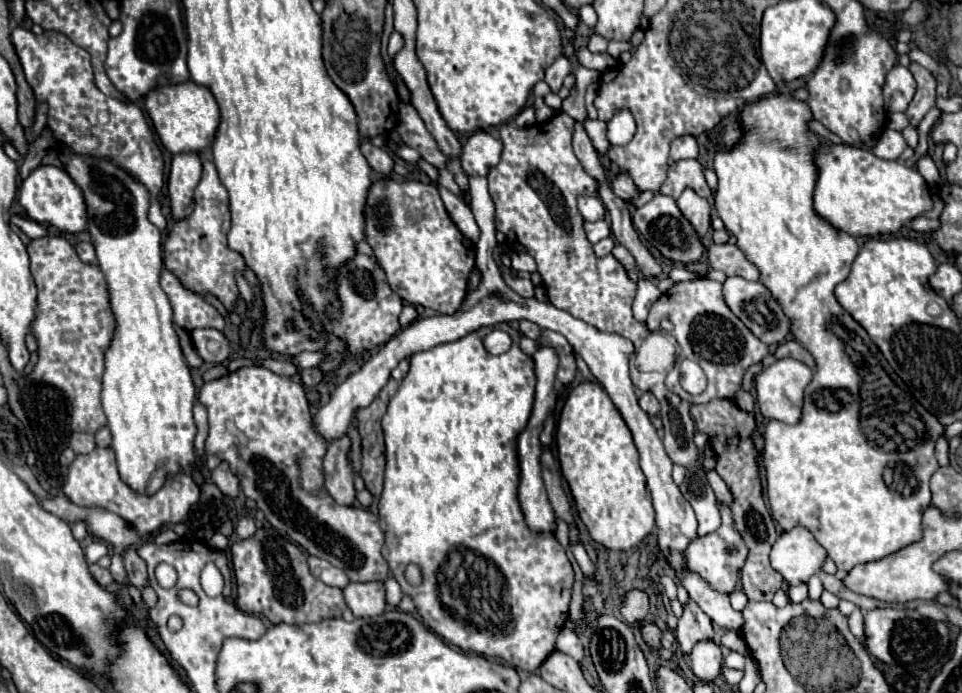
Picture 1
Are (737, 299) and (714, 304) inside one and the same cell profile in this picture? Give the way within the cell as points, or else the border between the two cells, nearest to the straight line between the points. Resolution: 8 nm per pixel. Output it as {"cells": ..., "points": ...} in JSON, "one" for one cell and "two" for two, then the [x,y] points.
{"cells":"two","points":[[723,283],[722,293],[726,305],[763,344],[772,349]]}

